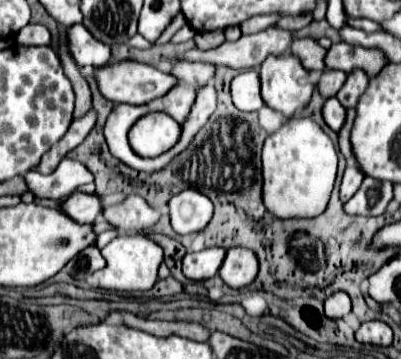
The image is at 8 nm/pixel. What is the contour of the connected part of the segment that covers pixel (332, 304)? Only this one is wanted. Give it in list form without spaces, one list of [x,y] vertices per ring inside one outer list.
[[[337,291],[325,299],[325,315],[331,319],[341,319],[351,311],[351,299],[345,291]]]

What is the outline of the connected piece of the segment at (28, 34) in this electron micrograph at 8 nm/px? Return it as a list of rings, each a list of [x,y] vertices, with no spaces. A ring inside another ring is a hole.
[[[27,25],[17,35],[19,45],[49,45],[51,35],[45,29],[45,25]]]

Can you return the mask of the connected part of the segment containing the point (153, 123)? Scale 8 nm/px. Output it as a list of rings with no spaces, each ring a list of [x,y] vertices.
[[[149,113],[141,117],[129,131],[129,143],[139,157],[157,157],[177,143],[181,125],[163,113]]]

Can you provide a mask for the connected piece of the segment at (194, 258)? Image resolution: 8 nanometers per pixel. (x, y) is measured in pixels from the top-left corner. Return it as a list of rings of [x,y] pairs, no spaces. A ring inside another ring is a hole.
[[[209,247],[199,253],[187,253],[183,257],[183,273],[193,281],[203,281],[217,275],[221,263],[225,259],[223,247]]]

